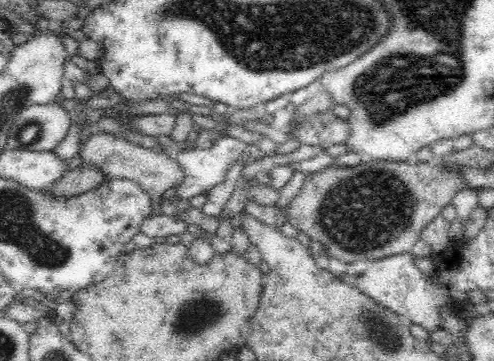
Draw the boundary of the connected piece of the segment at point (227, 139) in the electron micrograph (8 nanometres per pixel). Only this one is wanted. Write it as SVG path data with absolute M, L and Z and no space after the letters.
M218 134L211 147L207 149L193 148L179 152L178 165L184 173L183 181L173 189L180 199L192 199L194 196L207 193L212 187L223 183L231 165L235 165L243 154L249 150L248 145L235 137Z

